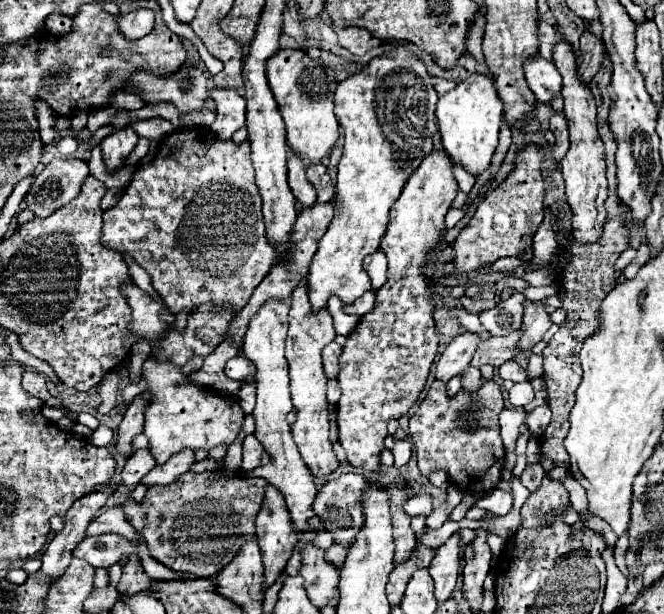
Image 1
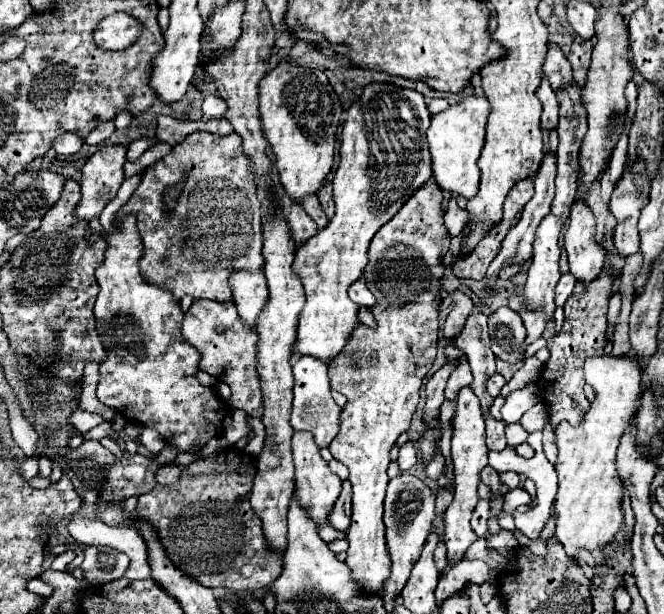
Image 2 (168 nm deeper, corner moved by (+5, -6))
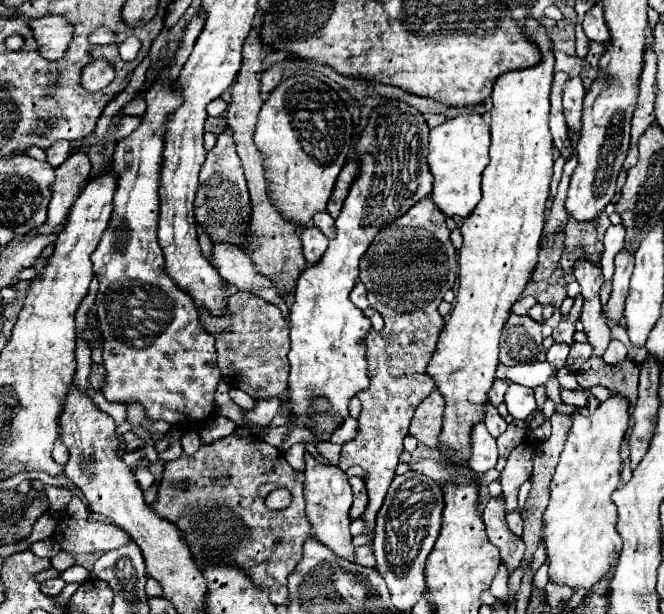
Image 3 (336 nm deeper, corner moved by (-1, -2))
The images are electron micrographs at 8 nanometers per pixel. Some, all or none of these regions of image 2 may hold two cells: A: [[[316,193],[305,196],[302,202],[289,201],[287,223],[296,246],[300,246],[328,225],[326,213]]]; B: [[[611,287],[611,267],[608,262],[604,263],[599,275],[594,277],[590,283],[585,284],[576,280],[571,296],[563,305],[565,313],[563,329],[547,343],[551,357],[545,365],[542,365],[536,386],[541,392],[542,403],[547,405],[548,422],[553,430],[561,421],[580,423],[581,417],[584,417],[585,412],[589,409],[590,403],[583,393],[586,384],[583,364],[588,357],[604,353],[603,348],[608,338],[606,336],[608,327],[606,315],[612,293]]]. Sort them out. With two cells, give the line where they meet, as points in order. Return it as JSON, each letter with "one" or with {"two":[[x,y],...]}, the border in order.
{"A":{"two":[[302,202],[302,208],[314,221],[318,229]]},"B":"one"}

